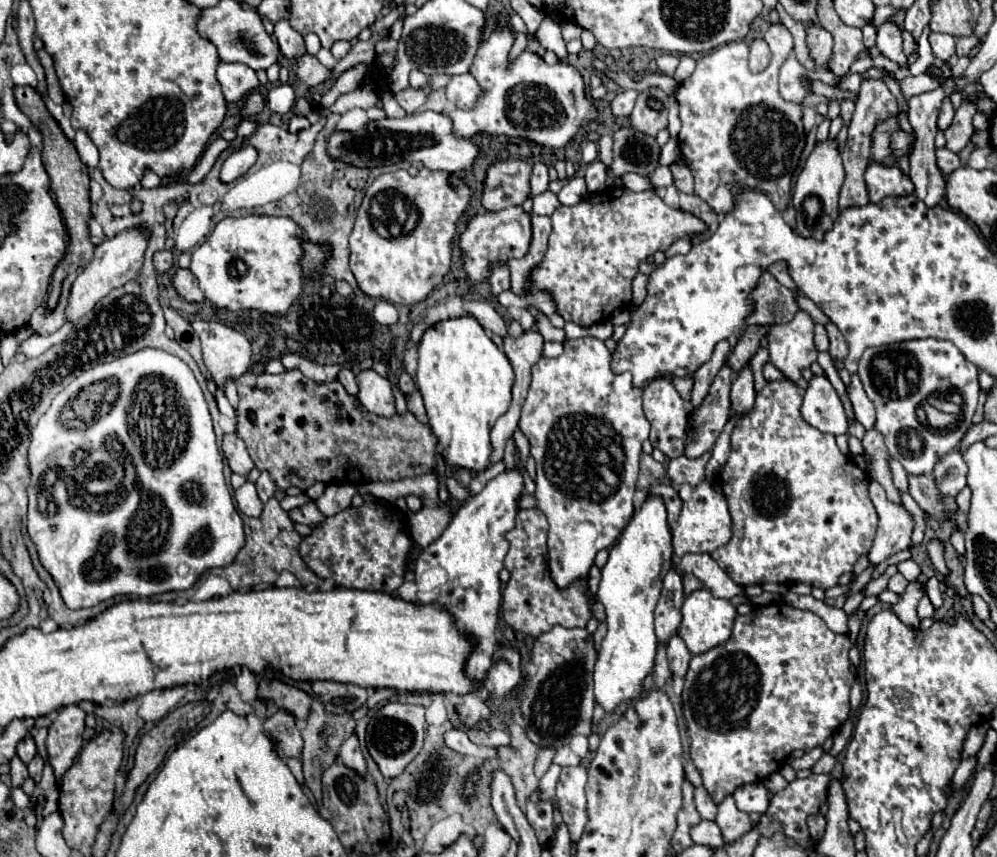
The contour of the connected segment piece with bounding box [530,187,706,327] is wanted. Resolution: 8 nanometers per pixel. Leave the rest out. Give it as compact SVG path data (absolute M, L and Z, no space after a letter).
M612 187L602 193L588 195L578 205L558 207L552 213L552 233L548 241L546 255L538 267L530 271L530 291L548 291L556 303L556 313L566 321L580 327L590 327L594 323L608 321L616 309L624 309L632 299L632 279L638 275L638 265L646 261L656 251L666 251L676 239L692 233L702 233L706 229L700 219L688 215L680 209L668 207L654 191L634 193L626 187Z

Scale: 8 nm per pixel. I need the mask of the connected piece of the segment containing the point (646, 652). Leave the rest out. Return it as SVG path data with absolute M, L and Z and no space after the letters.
M648 497L642 509L634 513L632 521L626 525L618 543L610 549L608 563L602 567L602 581L598 585L598 601L604 605L608 633L602 641L596 669L594 669L594 695L596 703L604 711L614 711L624 701L636 701L642 697L642 681L654 671L656 657L656 633L654 633L654 607L660 597L662 579L672 567L672 537L666 523L666 507L660 497Z

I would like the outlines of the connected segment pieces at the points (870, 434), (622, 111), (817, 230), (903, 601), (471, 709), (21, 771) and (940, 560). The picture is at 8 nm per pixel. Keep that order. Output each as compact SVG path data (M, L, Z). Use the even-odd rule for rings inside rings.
M868 429L862 437L862 445L864 445L864 459L868 465L868 475L872 475L872 479L876 479L886 489L888 499L900 503L900 493L892 485L892 473L888 465L890 457L884 445L884 437L876 429Z
M624 91L622 95L617 95L611 103L611 110L613 115L630 115L630 109L632 109L632 105L634 105L634 101L636 101L636 95L638 95L638 91Z
M826 139L824 143L816 145L812 155L808 157L806 167L802 169L802 173L796 181L796 189L794 189L794 197L792 197L792 205L796 209L796 219L798 219L796 229L802 237L812 237L812 239L820 241L820 239L824 239L824 233L828 233L832 229L832 223L838 217L838 193L840 193L842 183L844 183L844 167L842 167L842 159L838 153L838 145L836 145L836 141ZM808 199L818 199L818 203L820 203L820 213L812 227L808 227L808 217L804 211L804 203Z
M908 583L908 587L906 587L906 591L902 593L900 601L892 607L892 611L898 615L898 619L900 619L904 625L912 627L912 629L918 629L918 625L920 625L920 619L918 619L918 615L916 615L916 605L918 605L918 601L920 601L920 597L922 597L924 593L926 593L926 589L924 589L922 585L918 585L918 583Z
M478 689L478 691L462 697L462 703L458 705L458 713L468 727L474 727L480 719L490 717L490 709L488 709L486 701L488 701L488 693L484 689Z
M14 757L10 761L10 777L12 777L12 787L20 787L28 779L28 769L20 761L20 757Z
M932 541L932 543L928 543L926 547L928 547L928 553L930 553L932 563L934 563L934 565L936 565L940 571L948 573L946 563L944 563L944 557L942 557L942 543L940 543L940 541Z

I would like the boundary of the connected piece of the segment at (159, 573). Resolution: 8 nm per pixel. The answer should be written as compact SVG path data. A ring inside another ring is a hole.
M140 349L132 355L120 357L116 359L116 363L102 363L96 365L88 371L84 371L82 375L78 375L50 405L50 409L40 417L38 425L32 431L32 443L30 443L30 487L28 487L28 497L30 497L30 505L28 505L28 533L32 537L32 541L36 543L38 555L42 565L50 571L52 579L56 581L64 603L70 609L82 609L82 607L94 607L102 601L108 601L112 597L118 595L136 595L136 597L152 597L158 593L166 593L166 591L182 591L182 589L190 589L196 579L210 567L226 567L234 561L236 553L240 551L240 547L244 545L244 525L242 519L234 507L230 489L226 485L224 479L224 463L222 463L222 453L216 445L216 437L214 437L214 429L212 429L212 417L208 411L208 405L204 401L202 389L198 385L198 381L194 379L194 373L190 371L190 367L178 359L176 355L170 355L162 349ZM108 375L112 375L112 379L120 379L120 399L116 399L116 407L110 407L106 413L102 411L100 415L94 417L94 421L90 425L86 425L84 429L72 429L66 427L62 423L62 411L64 407L80 397L80 393L86 389L88 391L88 383L96 383L96 379L108 379Z

